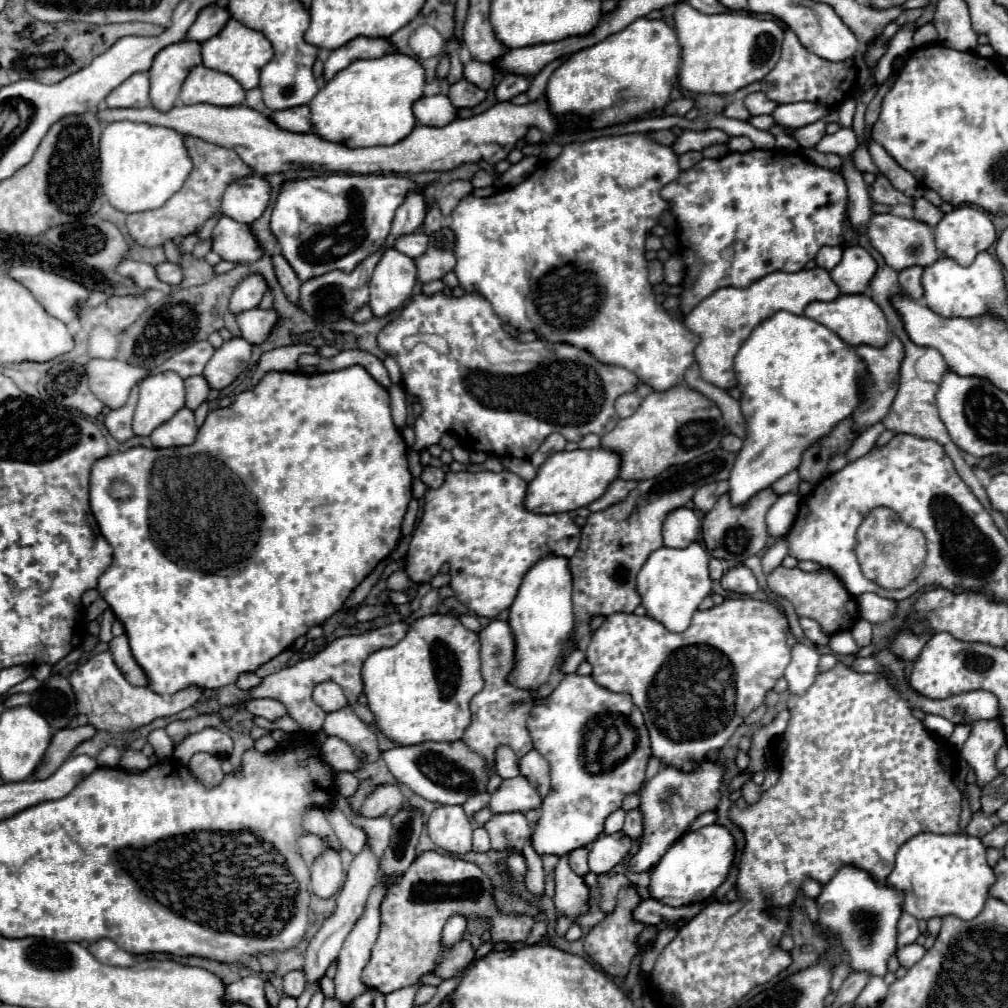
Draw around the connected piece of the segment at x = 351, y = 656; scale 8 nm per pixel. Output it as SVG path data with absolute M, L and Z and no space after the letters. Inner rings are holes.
M399 620L399 622L393 622L393 624L385 624L385 626L379 626L379 628L371 628L367 630L365 634L355 634L355 636L341 636L337 640L333 640L329 646L325 646L321 652L309 656L309 658L303 658L299 660L297 664L293 666L285 666L281 668L279 672L275 674L269 674L261 680L259 686L255 686L253 690L249 690L249 696L247 700L239 702L239 704L229 704L229 706L221 706L217 710L217 716L227 722L233 718L235 712L239 712L241 708L245 708L245 704L249 700L255 700L255 698L273 698L273 700L279 700L285 704L288 715L299 724L299 728L303 732L309 732L313 734L322 728L326 713L318 707L313 699L312 692L313 686L317 686L319 682L327 682L327 680L333 680L335 684L341 686L341 690L345 692L347 700L349 700L349 706L355 710L355 714L371 724L373 722L373 716L371 712L357 702L357 698L363 694L363 676L361 676L361 668L363 668L363 662L377 650L381 648L389 648L389 646L395 646L397 642L401 642L405 638L405 634L409 632L409 624Z

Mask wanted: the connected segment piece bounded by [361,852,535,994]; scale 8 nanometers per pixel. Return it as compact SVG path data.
M423 852L411 868L389 888L389 894L385 894L385 902L381 904L381 932L379 938L373 946L373 954L369 964L363 968L363 984L367 988L375 988L383 994L395 992L399 988L411 986L421 974L425 972L435 972L439 978L453 978L465 964L469 964L475 958L475 950L469 940L459 940L453 946L443 944L443 926L449 916L453 914L465 914L465 916L489 916L493 926L491 926L491 940L493 942L523 942L529 936L529 930L533 926L531 916L501 916L495 912L493 902L491 902L491 882L489 878L481 872L477 864L465 862L457 856L447 856L439 852Z

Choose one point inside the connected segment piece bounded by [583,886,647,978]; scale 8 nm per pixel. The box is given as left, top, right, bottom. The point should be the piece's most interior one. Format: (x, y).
(612, 944)

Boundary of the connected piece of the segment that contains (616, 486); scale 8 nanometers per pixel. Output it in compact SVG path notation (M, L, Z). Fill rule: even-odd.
M621 478L615 480L615 482L609 486L609 490L605 492L605 496L601 496L601 498L595 500L593 504L589 504L589 510L591 510L591 512L599 512L599 510L605 510L605 508L609 508L609 506L625 500L627 494L629 494L635 486L637 486L637 482L633 482L633 480L631 480L631 482L621 480Z

